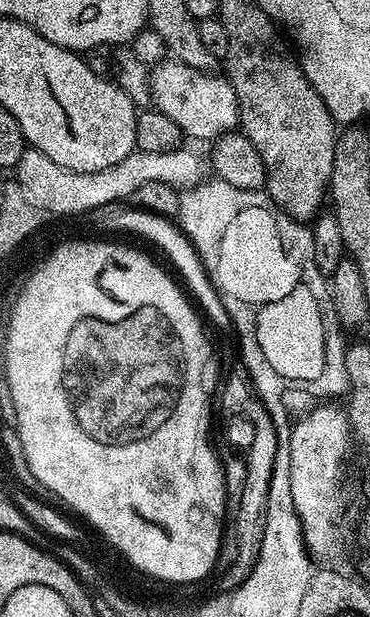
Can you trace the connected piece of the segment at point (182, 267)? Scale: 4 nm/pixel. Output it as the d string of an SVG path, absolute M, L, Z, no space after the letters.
M124 203L102 205L90 213L91 219L94 226L101 227L104 231L121 231L124 235L137 235L138 238L149 239L154 246L161 247L168 254L169 261L176 266L175 274L182 280L183 286L190 292L191 298L198 304L199 310L205 316L216 315L216 319L224 319L226 309L222 305L216 288L208 280L204 265L200 262L200 254L192 248L192 242L173 220L165 219L163 215L155 215L149 211L141 211L139 207Z

